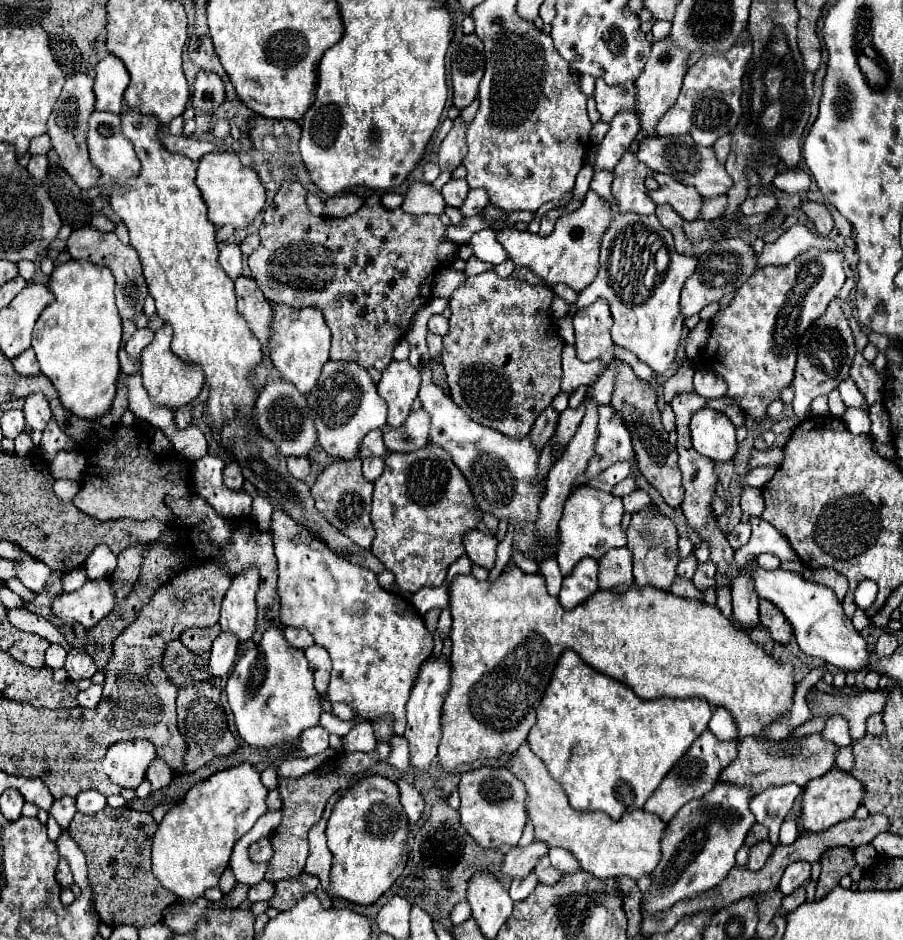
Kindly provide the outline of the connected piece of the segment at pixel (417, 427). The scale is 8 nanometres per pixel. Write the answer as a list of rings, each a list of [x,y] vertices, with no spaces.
[[[424,409],[412,411],[398,429],[390,429],[390,427],[382,429],[384,443],[388,451],[398,451],[398,453],[418,451],[428,445],[430,425],[432,425],[432,419]]]

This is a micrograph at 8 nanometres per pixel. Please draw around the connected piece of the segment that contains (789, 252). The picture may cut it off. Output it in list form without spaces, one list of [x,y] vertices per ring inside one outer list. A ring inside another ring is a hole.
[[[794,225],[788,231],[784,231],[774,243],[766,243],[762,249],[762,255],[758,257],[758,265],[784,265],[792,261],[802,251],[818,247],[818,249],[830,249],[832,241],[826,237],[816,237],[808,231],[804,225]]]

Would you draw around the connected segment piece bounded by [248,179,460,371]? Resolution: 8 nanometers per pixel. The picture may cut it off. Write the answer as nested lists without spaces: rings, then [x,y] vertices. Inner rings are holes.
[[[284,181],[280,191],[276,193],[272,205],[264,211],[264,223],[260,227],[260,247],[248,257],[248,265],[250,265],[250,271],[252,271],[252,277],[256,279],[256,283],[260,285],[260,291],[264,293],[264,297],[276,307],[276,305],[286,305],[286,307],[292,307],[292,309],[304,309],[304,307],[314,307],[314,309],[320,309],[328,327],[332,334],[330,359],[332,361],[356,361],[360,363],[364,369],[378,369],[378,371],[384,371],[388,367],[388,363],[392,361],[392,351],[396,347],[396,343],[406,335],[408,327],[410,327],[410,321],[412,321],[412,315],[422,307],[426,305],[430,299],[432,299],[432,283],[434,283],[434,275],[442,269],[442,267],[450,267],[454,261],[458,261],[458,247],[456,243],[448,241],[444,235],[446,235],[446,227],[440,223],[438,215],[408,215],[404,213],[402,209],[394,209],[394,211],[388,211],[380,205],[380,195],[372,195],[364,201],[364,205],[354,213],[354,215],[348,215],[344,219],[336,219],[336,217],[314,217],[312,213],[308,213],[306,209],[306,189],[298,183],[298,181]]]

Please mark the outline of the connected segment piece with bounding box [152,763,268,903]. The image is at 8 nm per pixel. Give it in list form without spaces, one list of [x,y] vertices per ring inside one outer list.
[[[248,763],[214,773],[210,779],[196,783],[184,799],[164,815],[154,835],[152,873],[162,887],[190,903],[202,897],[206,889],[218,887],[236,841],[268,811],[266,795],[268,791],[258,771]]]

